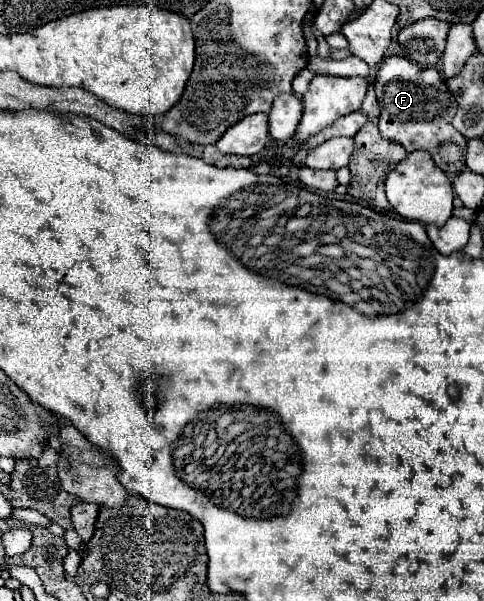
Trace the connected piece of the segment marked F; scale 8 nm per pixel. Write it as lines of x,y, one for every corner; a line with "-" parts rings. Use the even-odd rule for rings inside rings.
397,55
385,57
375,75
375,95
381,107
379,135
383,139
399,143
407,153
417,149
429,151
435,165
445,173
453,175
463,171
467,139
451,125
457,101
437,69
417,67
417,63

